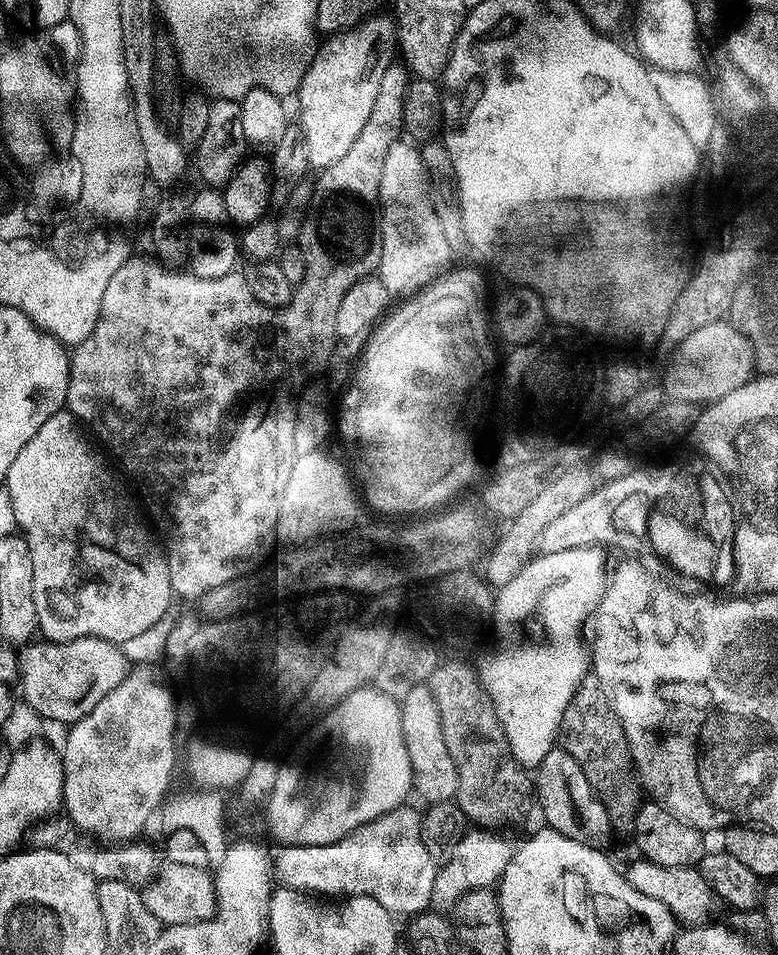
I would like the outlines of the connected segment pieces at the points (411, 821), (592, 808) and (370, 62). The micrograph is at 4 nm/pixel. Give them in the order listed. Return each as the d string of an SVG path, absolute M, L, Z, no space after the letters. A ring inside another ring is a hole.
M401 806L382 814L373 820L367 820L358 830L349 836L343 836L333 844L318 846L285 847L284 852L274 860L274 870L283 887L296 888L300 892L321 894L325 892L328 898L347 898L350 896L369 896L374 898L386 910L393 914L401 912L405 918L411 918L423 913L430 905L430 890L434 890L434 878L438 867L435 860L426 850L426 842L422 842L419 811Z
M562 746L552 748L550 754L546 754L546 758L542 758L542 762L535 768L534 800L538 808L540 804L543 823L566 838L574 838L574 842L603 849L604 843L613 839L612 823L602 802L594 794L590 782L586 782L582 766L578 766L578 762L574 762L574 758L570 758Z
M381 14L365 18L353 28L327 37L328 40L316 49L310 66L304 71L300 83L300 124L302 147L308 155L308 163L313 169L328 168L350 146L354 138L362 134L370 110L374 110L374 98L378 98L378 86L386 66L394 63L398 56L396 25Z

